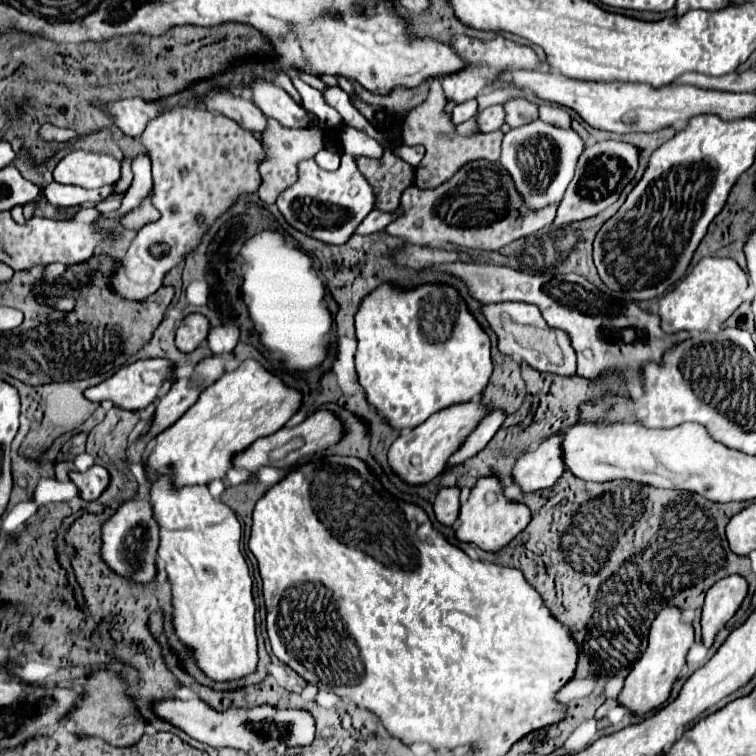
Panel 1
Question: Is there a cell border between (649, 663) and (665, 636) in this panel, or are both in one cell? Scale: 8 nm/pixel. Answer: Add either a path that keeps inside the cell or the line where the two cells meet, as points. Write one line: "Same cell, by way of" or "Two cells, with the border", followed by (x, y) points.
Same cell, by way of (661, 651)

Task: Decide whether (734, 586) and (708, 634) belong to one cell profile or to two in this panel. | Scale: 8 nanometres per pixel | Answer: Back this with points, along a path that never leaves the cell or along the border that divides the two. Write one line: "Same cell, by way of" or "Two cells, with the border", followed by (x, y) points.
Same cell, by way of (723, 610)

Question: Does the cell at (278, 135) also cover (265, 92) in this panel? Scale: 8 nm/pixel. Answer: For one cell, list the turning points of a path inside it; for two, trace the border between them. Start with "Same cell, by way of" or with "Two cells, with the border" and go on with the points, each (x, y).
Two cells, with the border (267, 118), (271, 118), (273, 119), (273, 121), (278, 121), (282, 126), (285, 126), (289, 129), (304, 129), (309, 127)

